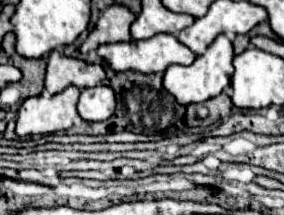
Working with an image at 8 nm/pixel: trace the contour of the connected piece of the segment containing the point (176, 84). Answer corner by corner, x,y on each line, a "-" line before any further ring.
219,34
213,44
207,48
205,54
197,56
193,64
189,66
179,66
173,64
165,70
163,76
163,86
167,92
171,92
175,96
175,100
179,104
193,104
193,102
205,102
217,94
221,94
221,90
225,86
229,86
231,82
231,74
233,74
233,46
229,42
229,38
225,34

